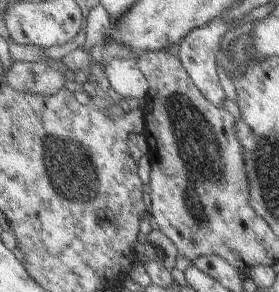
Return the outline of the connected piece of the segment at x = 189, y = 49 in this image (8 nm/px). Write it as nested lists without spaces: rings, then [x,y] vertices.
[[[220,17],[211,23],[192,30],[178,43],[179,62],[187,74],[191,76],[192,83],[203,95],[218,107],[226,96],[218,84],[214,66],[217,59],[217,48],[220,37],[231,28],[228,28]]]

